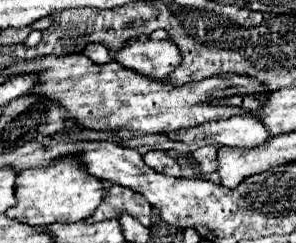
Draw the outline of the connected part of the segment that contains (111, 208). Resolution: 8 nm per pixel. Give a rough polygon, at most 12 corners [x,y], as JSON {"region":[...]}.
{"region":[[113,185],[87,221],[129,213],[149,227],[151,205],[139,193]]}

